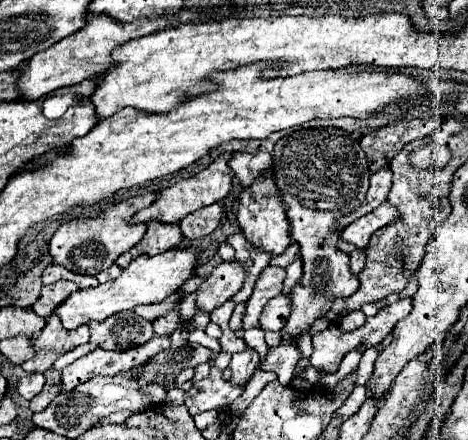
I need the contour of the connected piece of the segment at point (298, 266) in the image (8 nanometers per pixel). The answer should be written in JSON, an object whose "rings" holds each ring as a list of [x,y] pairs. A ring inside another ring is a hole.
{"rings":[[[296,259],[292,265],[286,267],[286,279],[284,279],[284,289],[282,289],[282,293],[290,293],[292,287],[298,283],[300,275],[302,275],[302,261]]]}

